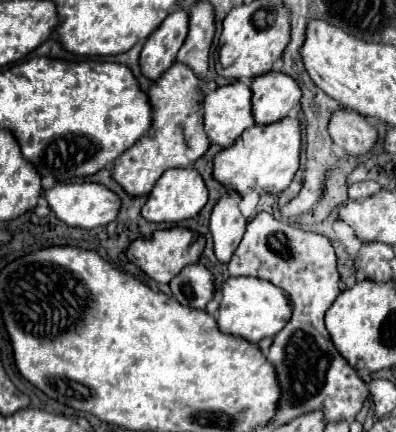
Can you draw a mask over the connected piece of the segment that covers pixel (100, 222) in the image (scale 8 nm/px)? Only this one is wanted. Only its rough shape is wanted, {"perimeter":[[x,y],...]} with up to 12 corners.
{"perimeter":[[96,182],[46,190],[68,226],[98,228],[116,220],[120,198]]}

